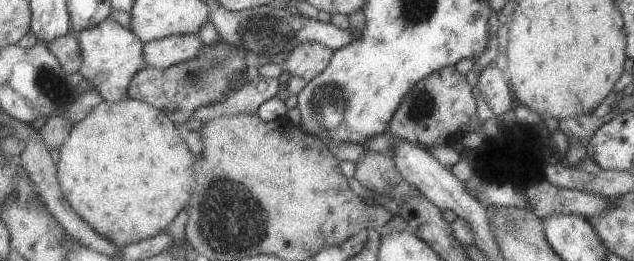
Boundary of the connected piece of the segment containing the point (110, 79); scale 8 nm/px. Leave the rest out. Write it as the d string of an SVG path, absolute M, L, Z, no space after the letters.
M112 16L104 18L98 26L86 30L70 30L80 48L80 76L86 78L94 90L102 96L102 102L120 102L126 98L128 84L136 72L146 68L142 58L142 40L132 32L122 28Z

